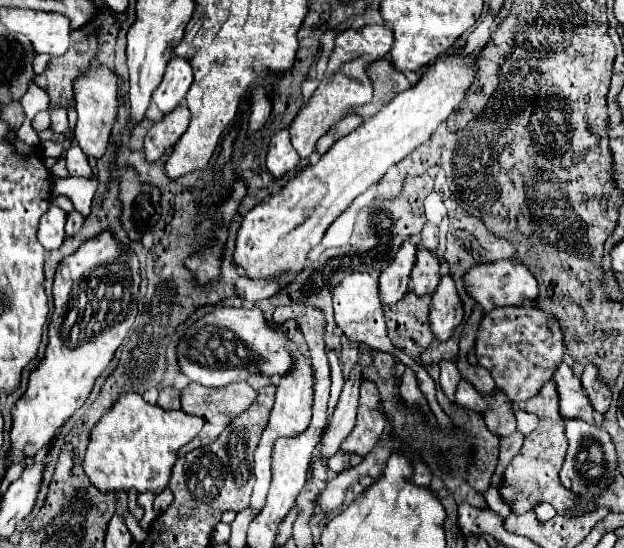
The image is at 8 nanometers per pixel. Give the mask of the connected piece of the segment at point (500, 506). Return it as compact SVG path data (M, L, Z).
M490 486L484 493L484 497L489 508L496 512L503 521L511 514L511 508L503 502L497 488Z

